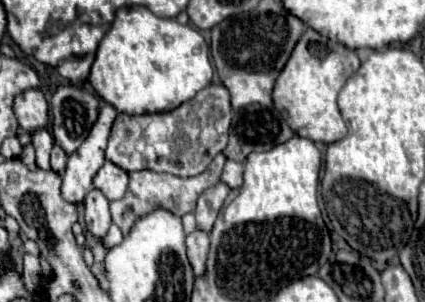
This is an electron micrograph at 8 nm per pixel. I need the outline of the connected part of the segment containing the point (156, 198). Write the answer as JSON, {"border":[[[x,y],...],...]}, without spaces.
{"border":[[[219,154],[219,156],[215,158],[215,162],[213,162],[213,172],[211,172],[211,170],[205,170],[205,172],[201,172],[199,176],[191,176],[191,178],[181,178],[181,176],[163,174],[163,172],[153,172],[153,170],[131,172],[131,174],[129,174],[129,188],[127,188],[127,194],[123,196],[123,200],[115,200],[115,202],[109,204],[113,222],[121,228],[123,234],[127,234],[137,218],[145,216],[147,212],[151,212],[151,210],[155,210],[155,208],[159,208],[159,206],[171,210],[171,212],[177,214],[177,216],[183,216],[183,214],[187,214],[187,212],[193,212],[199,194],[219,182],[221,170],[223,170],[223,162],[225,162],[225,156]]]}

